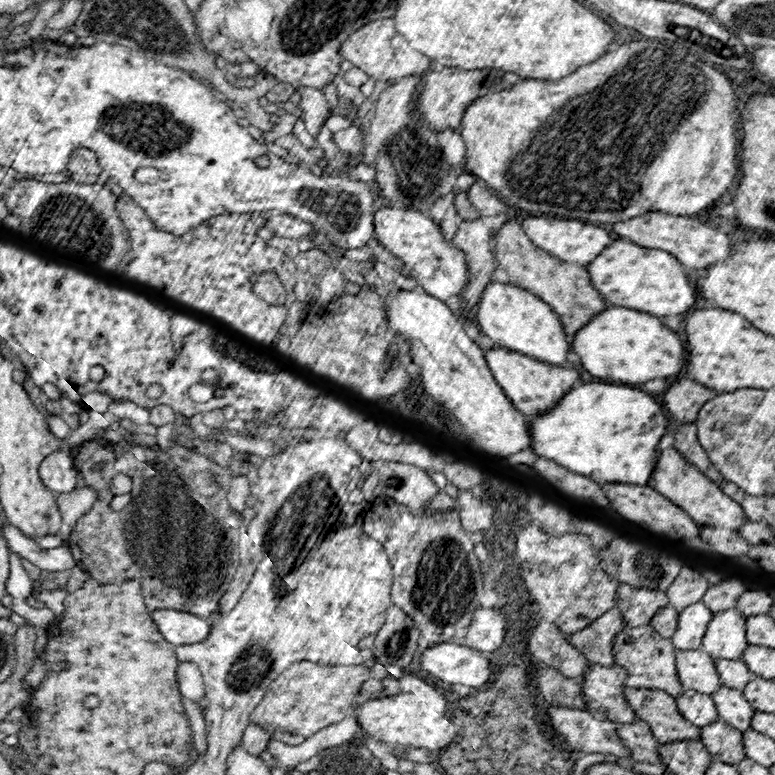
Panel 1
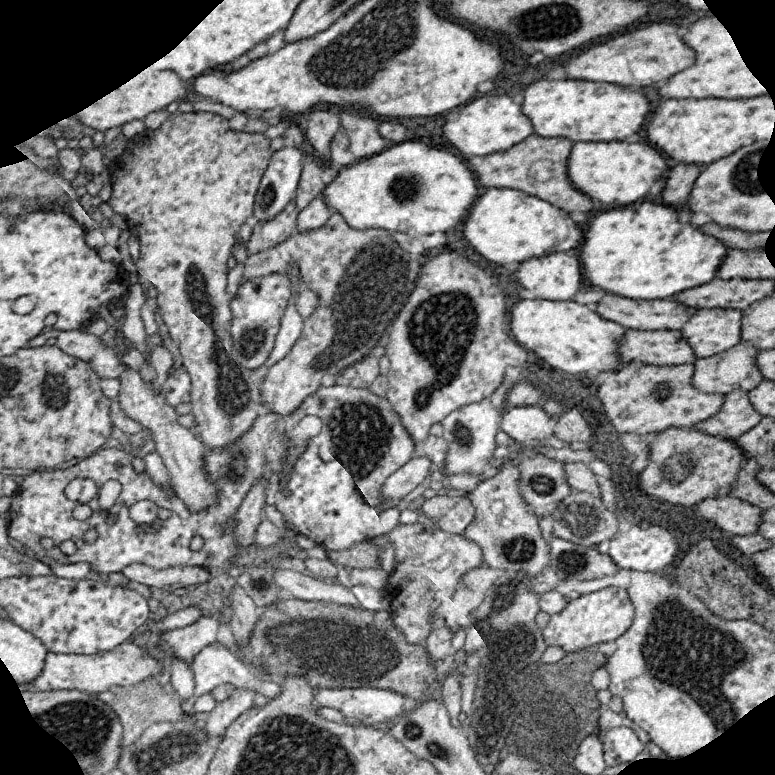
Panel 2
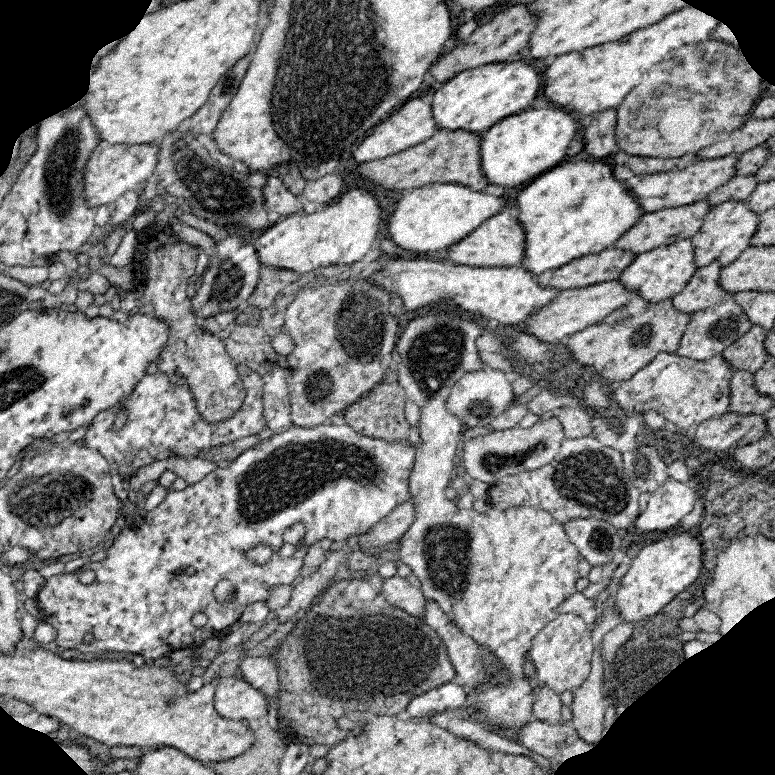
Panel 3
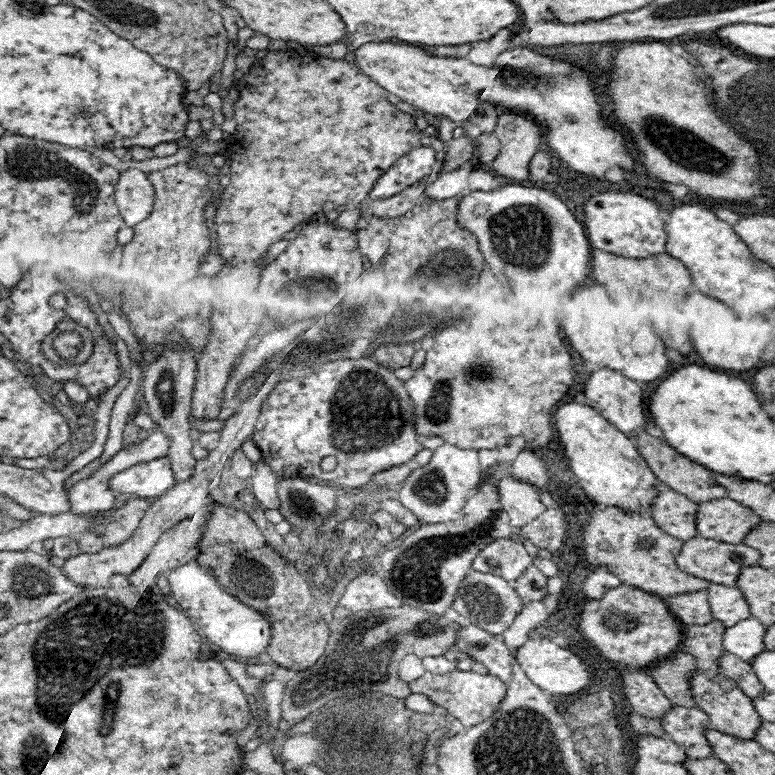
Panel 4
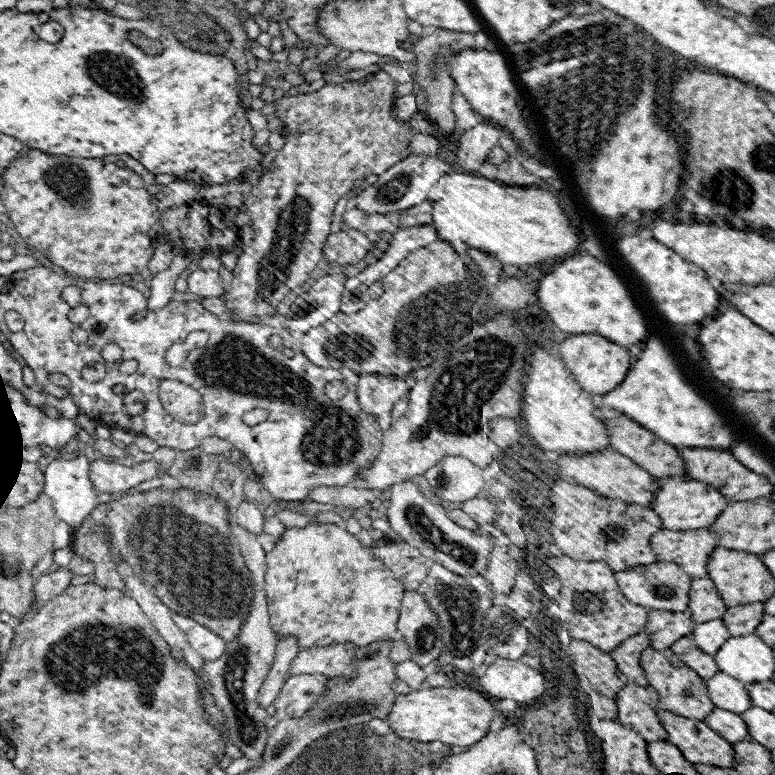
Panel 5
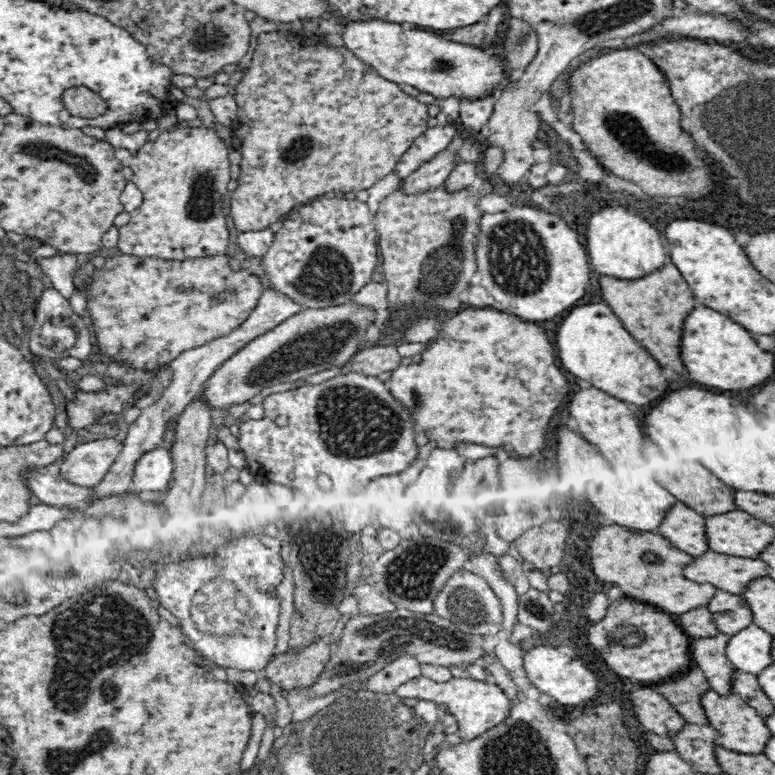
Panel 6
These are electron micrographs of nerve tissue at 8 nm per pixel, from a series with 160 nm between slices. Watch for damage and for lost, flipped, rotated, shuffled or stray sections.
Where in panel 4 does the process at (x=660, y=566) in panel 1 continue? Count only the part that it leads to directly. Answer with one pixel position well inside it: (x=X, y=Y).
(x=691, y=609)

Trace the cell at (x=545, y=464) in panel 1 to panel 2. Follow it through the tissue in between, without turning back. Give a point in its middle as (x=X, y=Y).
(x=668, y=313)

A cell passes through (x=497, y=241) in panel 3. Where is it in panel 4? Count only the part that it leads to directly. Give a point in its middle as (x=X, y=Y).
(x=620, y=400)

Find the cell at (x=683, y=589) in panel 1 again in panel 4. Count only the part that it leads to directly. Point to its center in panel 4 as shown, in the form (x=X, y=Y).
(x=728, y=605)

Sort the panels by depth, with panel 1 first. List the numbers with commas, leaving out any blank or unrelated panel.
1, 3, 5, 2, 4, 6

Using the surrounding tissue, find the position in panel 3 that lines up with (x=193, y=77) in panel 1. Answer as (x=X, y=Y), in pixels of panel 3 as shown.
(x=27, y=316)

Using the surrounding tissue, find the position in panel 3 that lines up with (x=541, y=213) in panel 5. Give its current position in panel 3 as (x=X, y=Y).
(x=363, y=187)

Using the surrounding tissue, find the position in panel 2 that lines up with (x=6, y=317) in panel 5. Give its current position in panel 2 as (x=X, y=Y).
(x=28, y=539)

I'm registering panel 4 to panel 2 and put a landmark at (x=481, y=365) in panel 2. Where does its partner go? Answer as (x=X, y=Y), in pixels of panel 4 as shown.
(x=495, y=423)

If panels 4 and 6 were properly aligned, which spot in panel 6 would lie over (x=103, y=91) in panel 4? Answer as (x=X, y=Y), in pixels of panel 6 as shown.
(x=109, y=82)

